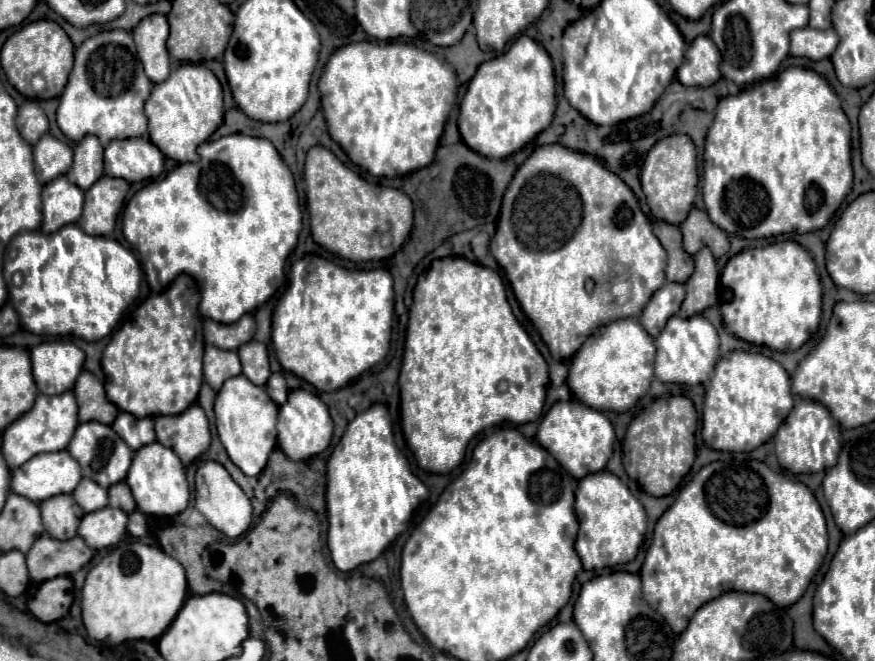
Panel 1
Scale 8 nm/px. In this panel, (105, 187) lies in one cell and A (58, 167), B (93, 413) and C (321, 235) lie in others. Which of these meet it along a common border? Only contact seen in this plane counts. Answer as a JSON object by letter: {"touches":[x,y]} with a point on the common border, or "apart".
{"A":"apart","B":"apart","C":"apart"}

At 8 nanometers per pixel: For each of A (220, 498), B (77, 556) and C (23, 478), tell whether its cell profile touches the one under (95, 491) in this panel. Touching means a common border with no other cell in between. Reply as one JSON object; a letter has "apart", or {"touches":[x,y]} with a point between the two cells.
{"A":"apart","B":"apart","C":{"touches":[76,485]}}

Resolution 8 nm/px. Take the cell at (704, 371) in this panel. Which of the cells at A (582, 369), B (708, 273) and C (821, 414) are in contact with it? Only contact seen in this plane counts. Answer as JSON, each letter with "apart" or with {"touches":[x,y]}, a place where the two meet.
{"A":{"touches":[655,357]},"B":{"touches":[689,316]},"C":"apart"}

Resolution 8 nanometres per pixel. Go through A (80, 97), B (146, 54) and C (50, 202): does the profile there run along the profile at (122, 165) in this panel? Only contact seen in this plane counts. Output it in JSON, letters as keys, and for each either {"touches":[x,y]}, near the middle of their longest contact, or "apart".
{"A":{"touches":[125,138]},"B":"apart","C":"apart"}

